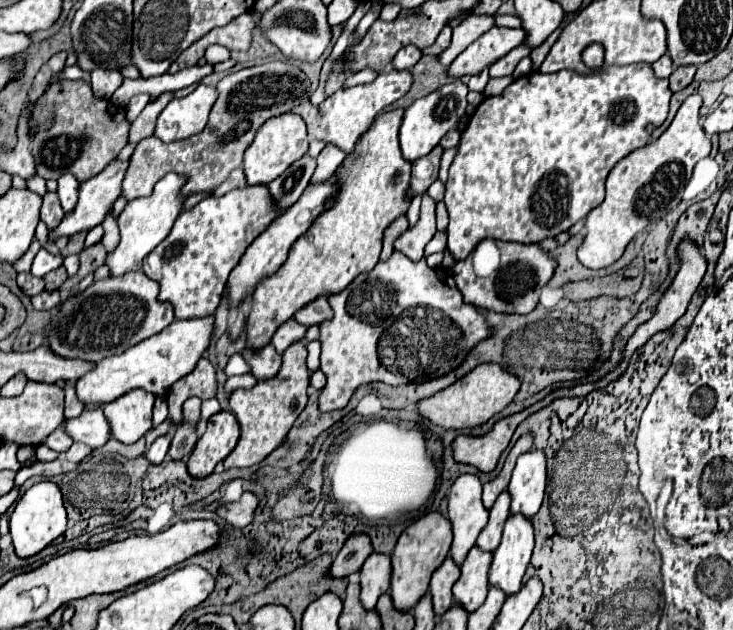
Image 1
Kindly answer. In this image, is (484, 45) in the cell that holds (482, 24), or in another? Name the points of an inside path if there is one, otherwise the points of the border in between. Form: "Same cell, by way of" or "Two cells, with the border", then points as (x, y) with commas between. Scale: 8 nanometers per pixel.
Two cells, with the border (449, 67), (455, 61), (455, 58), (463, 50), (467, 49), (467, 46), (470, 46), (479, 36), (482, 36), (487, 30), (494, 27)

